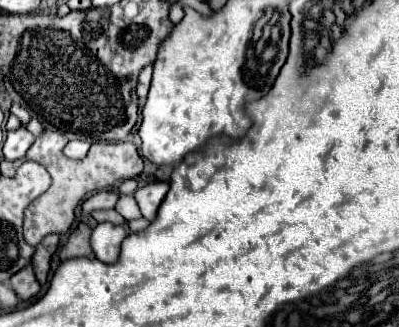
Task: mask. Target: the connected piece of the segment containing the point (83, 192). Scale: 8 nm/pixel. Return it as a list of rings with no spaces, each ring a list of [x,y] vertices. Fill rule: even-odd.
[[[45,131],[45,135],[37,137],[37,141],[31,145],[27,155],[23,159],[41,163],[51,173],[51,187],[39,195],[25,211],[23,221],[23,237],[31,247],[37,247],[41,239],[49,233],[67,233],[73,219],[75,219],[75,207],[93,191],[109,189],[115,185],[115,181],[123,181],[129,177],[137,177],[143,171],[143,159],[137,151],[137,147],[131,141],[117,141],[117,143],[95,143],[91,145],[89,153],[81,161],[67,159],[63,153],[63,137],[51,131]]]

